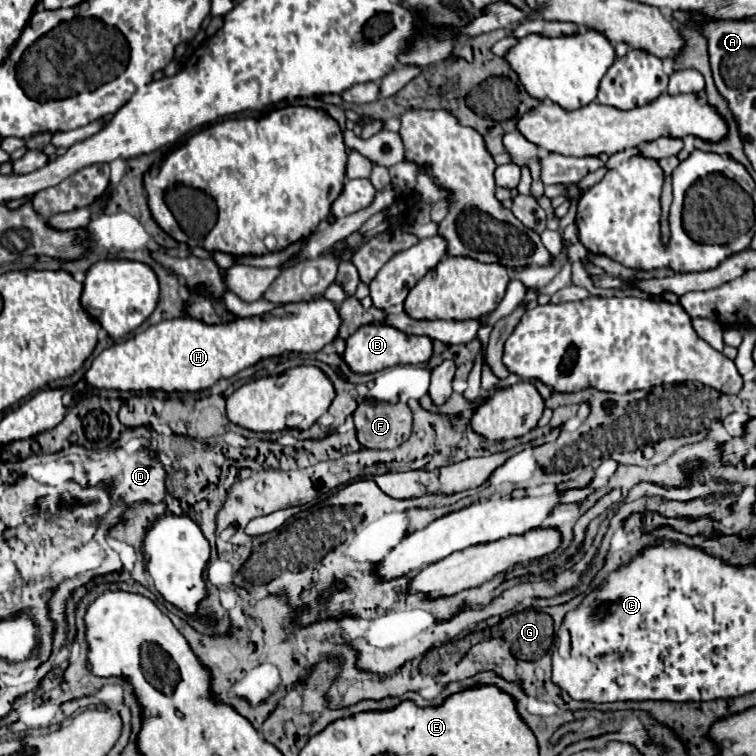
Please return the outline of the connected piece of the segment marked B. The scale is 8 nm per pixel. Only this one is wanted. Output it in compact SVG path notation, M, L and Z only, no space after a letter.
M365 324L355 330L347 338L347 348L343 360L349 364L353 372L377 372L389 366L397 364L421 364L429 362L433 356L433 340L427 340L427 336L407 336L405 332L399 332L397 328L391 328L389 324Z

